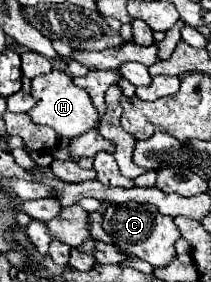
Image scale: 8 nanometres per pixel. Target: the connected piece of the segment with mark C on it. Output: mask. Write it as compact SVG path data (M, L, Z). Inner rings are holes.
M127 202L127 204L111 204L103 214L105 232L113 238L113 244L127 254L135 254L137 258L149 262L151 266L167 266L171 258L175 258L175 242L179 240L179 230L171 216L163 216L157 208Z

